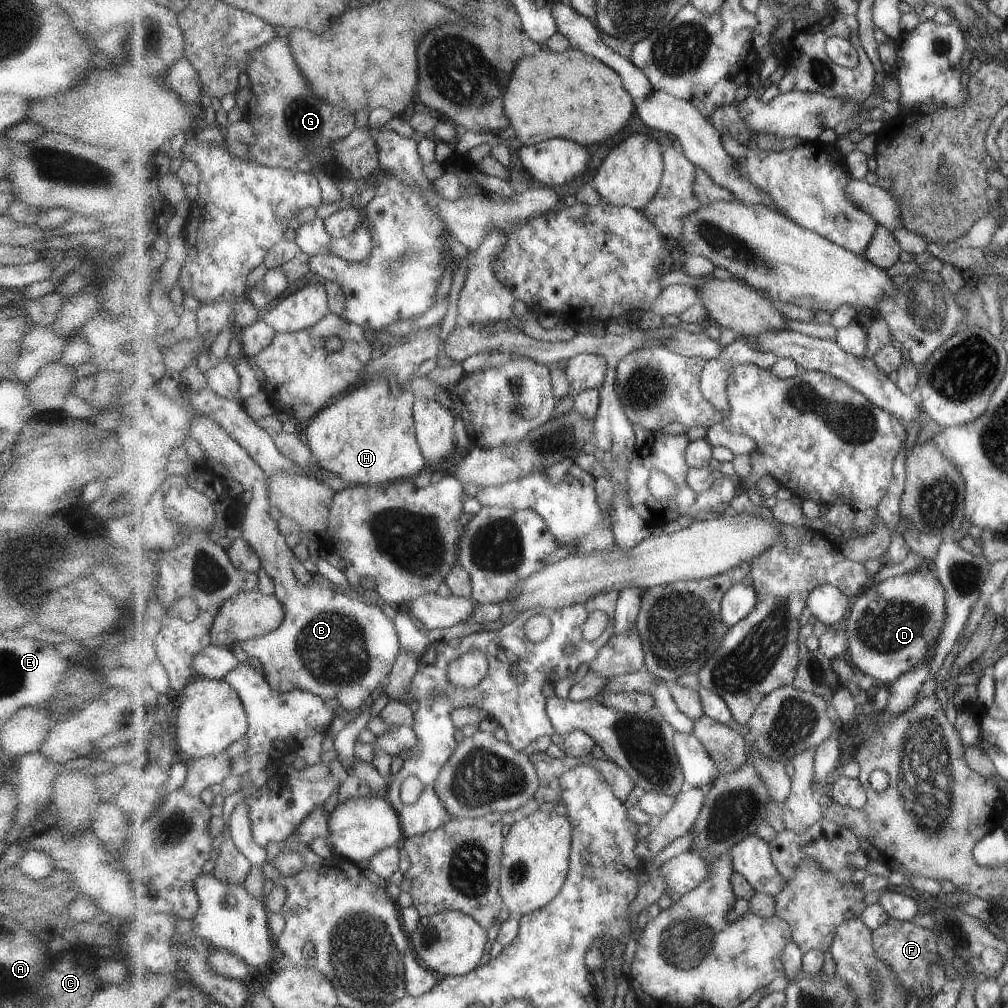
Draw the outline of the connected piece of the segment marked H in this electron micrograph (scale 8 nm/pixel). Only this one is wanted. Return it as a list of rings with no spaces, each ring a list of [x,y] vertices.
[[[383,378],[370,383],[355,388],[335,404],[321,410],[304,430],[307,446],[319,467],[325,472],[341,476],[343,482],[347,480],[354,489],[412,480],[428,469],[415,434],[414,405],[417,399],[411,386],[407,385],[404,391],[394,393],[393,387]]]

